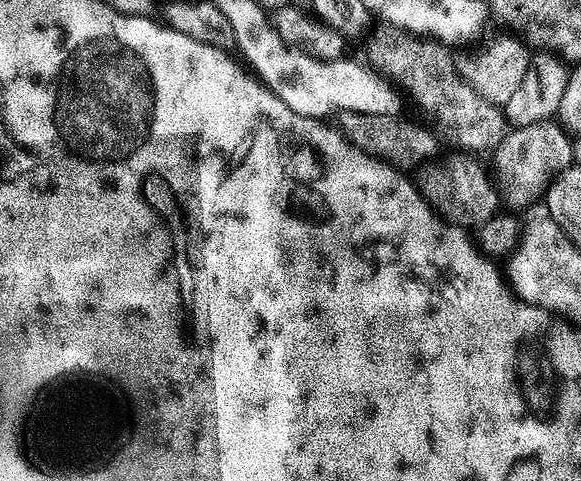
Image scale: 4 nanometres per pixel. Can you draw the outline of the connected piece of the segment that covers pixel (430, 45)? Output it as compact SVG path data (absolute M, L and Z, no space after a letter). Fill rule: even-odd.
M382 23L381 25L378 25L378 28L376 28L374 32L372 31L373 30L369 32L369 35L371 34L370 40L368 40L366 43L367 57L365 56L365 58L368 60L369 66L373 67L374 70L382 76L382 78L389 79L390 82L398 88L399 92L405 93L407 96L409 96L408 94L410 94L411 97L414 98L415 101L418 102L419 105L422 106L428 114L432 115L436 119L439 119L439 121L442 122L443 125L446 126L452 134L454 134L455 141L458 142L460 146L468 150L465 152L478 153L474 151L486 150L493 152L497 147L499 147L500 144L502 144L508 130L505 110L503 110L503 108L499 106L499 104L488 101L484 97L480 97L480 93L476 93L476 89L472 89L472 85L468 85L468 81L464 81L464 77L462 77L458 72L458 61L455 52L451 50L451 48L447 47L444 43L438 42L437 39L427 39L425 35L414 35L410 31L405 31L404 29L400 29L399 27L394 27L390 23Z

